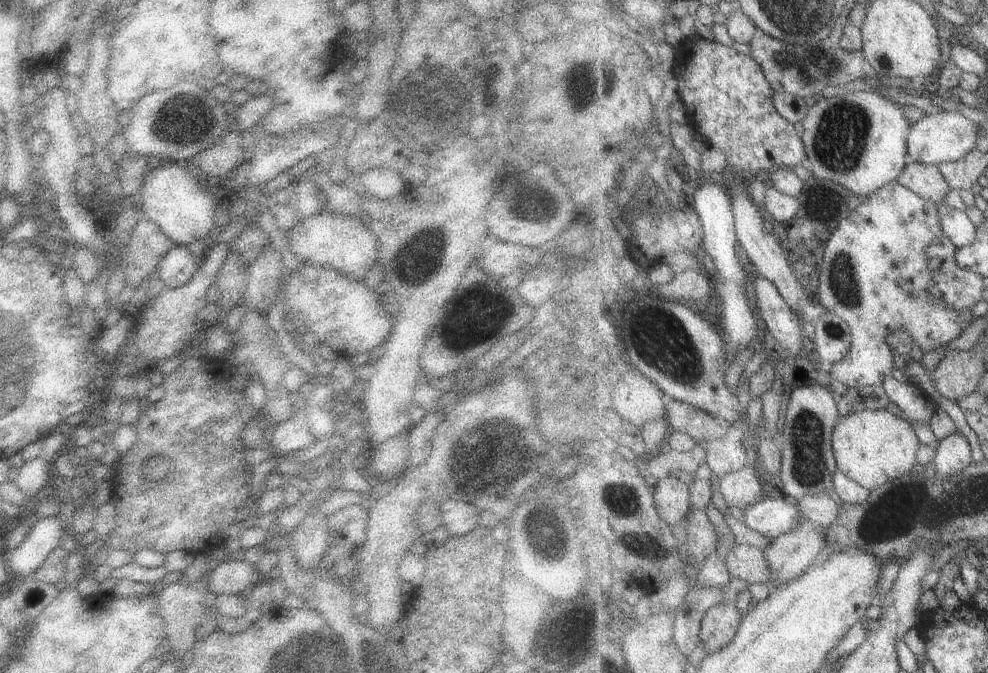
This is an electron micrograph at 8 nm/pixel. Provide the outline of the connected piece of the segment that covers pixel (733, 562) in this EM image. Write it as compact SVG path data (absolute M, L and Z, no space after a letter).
M745 540L736 541L727 560L733 577L754 582L770 583L773 579L763 548L748 544Z

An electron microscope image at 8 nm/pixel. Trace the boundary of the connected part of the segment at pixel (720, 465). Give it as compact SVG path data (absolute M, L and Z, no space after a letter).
M735 435L708 439L700 441L699 444L706 448L707 463L716 477L723 477L750 466L746 449L741 446Z

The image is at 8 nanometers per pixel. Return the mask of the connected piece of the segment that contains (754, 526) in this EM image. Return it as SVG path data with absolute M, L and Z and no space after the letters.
M766 497L745 509L744 522L748 528L771 538L772 541L796 528L803 516L797 502L787 497Z

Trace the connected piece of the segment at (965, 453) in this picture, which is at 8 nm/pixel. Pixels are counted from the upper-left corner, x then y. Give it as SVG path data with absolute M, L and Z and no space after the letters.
M960 431L954 432L939 444L936 457L936 477L950 479L970 468L972 461L972 444Z

